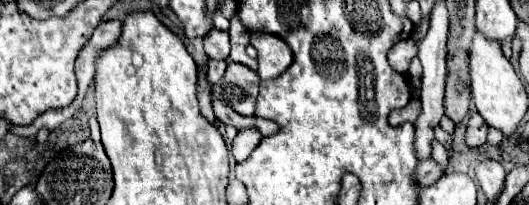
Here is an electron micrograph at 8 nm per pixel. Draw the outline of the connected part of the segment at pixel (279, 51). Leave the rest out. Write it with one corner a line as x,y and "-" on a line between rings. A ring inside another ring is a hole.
252,33
250,43
258,51
258,75
260,79
276,79
292,63
290,47
276,35
270,33

